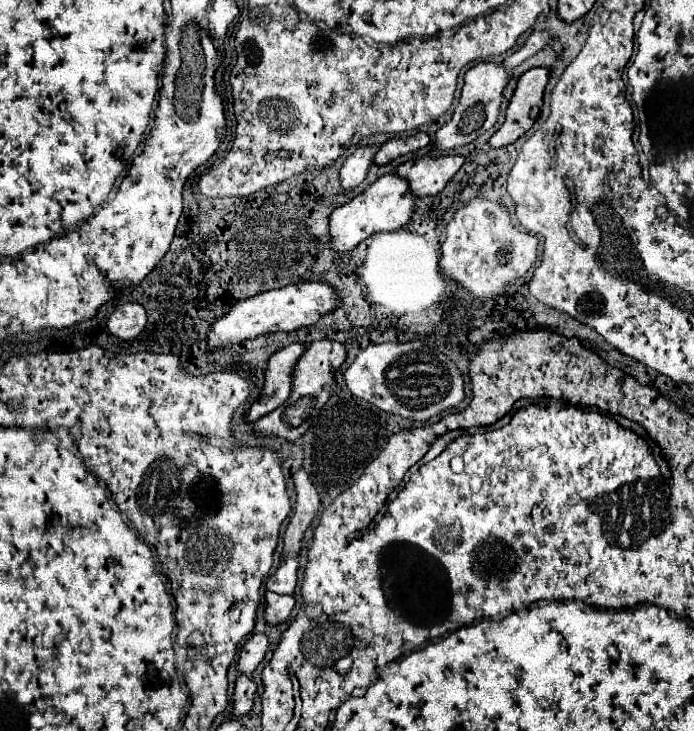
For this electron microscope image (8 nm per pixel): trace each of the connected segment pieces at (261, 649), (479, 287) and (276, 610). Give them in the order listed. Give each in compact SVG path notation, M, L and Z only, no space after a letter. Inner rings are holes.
M255 633L239 653L239 663L237 663L239 673L251 675L255 667L263 661L267 649L269 649L269 637L263 633Z
M473 199L463 205L447 225L447 239L441 247L443 255L439 261L441 275L455 281L475 299L489 301L533 267L537 259L537 243L539 239L535 235L523 233L511 225L509 215L499 203Z
M267 591L265 601L267 601L265 619L267 619L267 623L273 623L273 625L287 621L287 617L291 615L291 611L295 607L293 595L277 595L273 591Z

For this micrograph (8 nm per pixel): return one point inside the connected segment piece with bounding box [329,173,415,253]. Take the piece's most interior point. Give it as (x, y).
(387, 205)

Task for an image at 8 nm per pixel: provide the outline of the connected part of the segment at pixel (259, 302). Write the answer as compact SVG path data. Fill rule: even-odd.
M325 281L317 283L297 283L287 285L281 289L271 289L265 293L259 293L255 297L249 297L245 301L237 301L231 311L223 317L219 317L209 331L209 347L217 349L221 345L241 343L245 339L253 339L265 333L275 331L295 331L301 327L311 327L317 323L319 317L333 313L339 307L339 293Z

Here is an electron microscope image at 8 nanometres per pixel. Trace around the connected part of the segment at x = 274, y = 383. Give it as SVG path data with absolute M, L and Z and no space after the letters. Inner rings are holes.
M291 343L271 355L269 367L265 371L265 389L259 401L255 401L247 413L247 421L257 421L263 415L271 413L283 405L293 389L293 369L299 361L299 355L305 353L303 343Z

